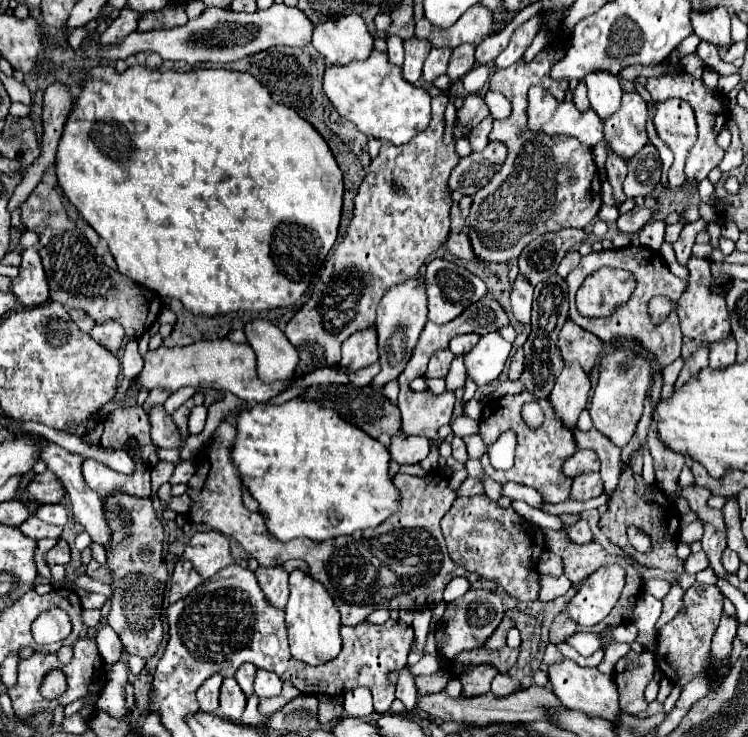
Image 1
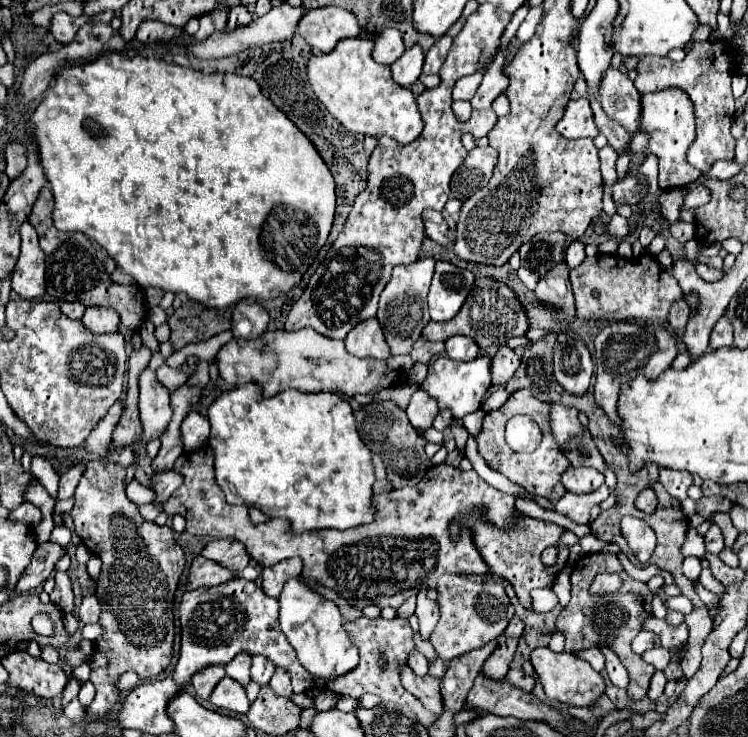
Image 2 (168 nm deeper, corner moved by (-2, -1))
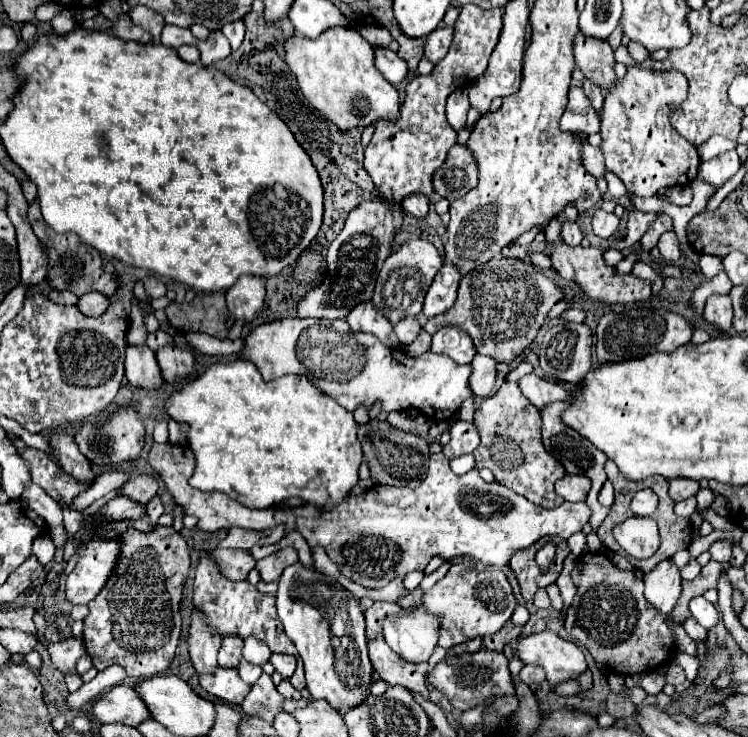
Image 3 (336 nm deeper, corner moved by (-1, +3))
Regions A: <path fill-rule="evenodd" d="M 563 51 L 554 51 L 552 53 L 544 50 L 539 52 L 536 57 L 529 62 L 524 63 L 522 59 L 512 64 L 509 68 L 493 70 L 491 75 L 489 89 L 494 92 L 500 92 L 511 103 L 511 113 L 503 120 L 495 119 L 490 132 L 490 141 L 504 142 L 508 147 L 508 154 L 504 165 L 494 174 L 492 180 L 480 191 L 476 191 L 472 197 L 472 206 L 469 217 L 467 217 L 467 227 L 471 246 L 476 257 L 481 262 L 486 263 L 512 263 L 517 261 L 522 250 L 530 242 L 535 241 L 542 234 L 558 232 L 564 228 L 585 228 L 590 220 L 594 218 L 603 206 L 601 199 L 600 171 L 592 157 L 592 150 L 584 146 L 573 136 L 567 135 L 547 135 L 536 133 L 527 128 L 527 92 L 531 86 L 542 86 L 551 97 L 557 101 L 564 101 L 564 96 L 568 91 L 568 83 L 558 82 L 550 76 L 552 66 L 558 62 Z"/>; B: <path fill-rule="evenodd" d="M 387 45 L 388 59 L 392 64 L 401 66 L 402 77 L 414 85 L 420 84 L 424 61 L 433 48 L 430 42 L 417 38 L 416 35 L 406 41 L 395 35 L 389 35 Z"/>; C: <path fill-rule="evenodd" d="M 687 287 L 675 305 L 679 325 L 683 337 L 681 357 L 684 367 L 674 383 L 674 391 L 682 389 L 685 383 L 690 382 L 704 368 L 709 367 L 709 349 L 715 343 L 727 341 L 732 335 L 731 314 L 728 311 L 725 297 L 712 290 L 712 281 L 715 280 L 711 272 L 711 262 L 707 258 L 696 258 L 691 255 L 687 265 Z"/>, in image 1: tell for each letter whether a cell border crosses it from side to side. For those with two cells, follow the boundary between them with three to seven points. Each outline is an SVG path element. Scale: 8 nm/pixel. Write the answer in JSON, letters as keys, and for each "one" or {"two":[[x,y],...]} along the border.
{"A":"one","B":{"two":[[403,41],[404,58],[401,67]]},"C":{"two":[[708,349],[702,344],[684,363]]}}

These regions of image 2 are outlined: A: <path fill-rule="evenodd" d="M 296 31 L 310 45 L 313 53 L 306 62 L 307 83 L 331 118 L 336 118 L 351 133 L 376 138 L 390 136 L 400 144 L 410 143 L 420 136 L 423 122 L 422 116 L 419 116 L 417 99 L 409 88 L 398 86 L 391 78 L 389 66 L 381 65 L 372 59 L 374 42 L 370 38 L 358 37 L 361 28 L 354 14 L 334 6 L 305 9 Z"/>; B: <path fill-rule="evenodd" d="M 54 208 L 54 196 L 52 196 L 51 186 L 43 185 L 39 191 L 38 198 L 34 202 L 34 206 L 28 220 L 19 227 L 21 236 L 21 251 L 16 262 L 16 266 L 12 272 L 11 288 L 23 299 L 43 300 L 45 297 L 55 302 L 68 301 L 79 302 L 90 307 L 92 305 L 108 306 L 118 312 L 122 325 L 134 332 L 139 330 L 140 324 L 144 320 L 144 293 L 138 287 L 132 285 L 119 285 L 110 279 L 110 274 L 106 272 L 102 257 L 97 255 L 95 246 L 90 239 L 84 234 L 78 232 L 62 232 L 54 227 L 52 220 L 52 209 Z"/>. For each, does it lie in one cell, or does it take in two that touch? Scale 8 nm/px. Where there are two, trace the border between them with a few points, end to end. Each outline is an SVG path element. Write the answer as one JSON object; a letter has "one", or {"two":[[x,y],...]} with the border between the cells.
{"A":{"two":[[357,37],[342,38],[329,51],[312,54]]},"B":{"two":[[27,221],[33,226],[38,238],[38,244],[44,254],[46,296]]}}

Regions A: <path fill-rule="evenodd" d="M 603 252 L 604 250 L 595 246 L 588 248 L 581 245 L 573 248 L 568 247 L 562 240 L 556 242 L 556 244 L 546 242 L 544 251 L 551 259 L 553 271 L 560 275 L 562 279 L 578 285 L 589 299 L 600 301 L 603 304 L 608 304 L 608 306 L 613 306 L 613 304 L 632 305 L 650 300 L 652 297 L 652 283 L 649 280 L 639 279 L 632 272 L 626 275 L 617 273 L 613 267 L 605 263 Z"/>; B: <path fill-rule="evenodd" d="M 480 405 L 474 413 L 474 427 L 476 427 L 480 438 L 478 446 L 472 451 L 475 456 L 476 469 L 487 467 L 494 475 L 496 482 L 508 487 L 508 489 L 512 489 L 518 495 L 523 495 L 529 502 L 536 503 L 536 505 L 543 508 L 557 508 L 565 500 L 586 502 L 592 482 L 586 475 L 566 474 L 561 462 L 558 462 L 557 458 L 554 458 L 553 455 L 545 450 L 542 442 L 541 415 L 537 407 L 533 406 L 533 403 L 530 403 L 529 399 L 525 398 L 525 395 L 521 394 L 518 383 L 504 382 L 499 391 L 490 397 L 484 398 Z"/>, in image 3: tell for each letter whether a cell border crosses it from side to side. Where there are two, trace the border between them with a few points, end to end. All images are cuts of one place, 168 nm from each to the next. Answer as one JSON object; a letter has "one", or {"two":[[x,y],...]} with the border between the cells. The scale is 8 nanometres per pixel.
{"A":"one","B":{"two":[[565,475],[561,476],[553,484],[553,488],[566,499]]}}

